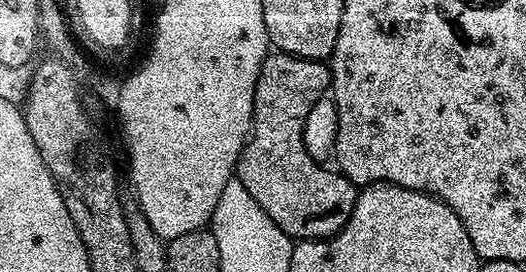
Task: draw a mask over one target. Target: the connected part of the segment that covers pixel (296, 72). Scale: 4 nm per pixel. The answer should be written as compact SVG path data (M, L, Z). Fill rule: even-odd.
M279 50L269 54L262 62L258 86L254 86L252 135L236 163L235 179L250 190L254 202L296 242L335 236L344 229L356 205L357 185L350 183L339 170L319 168L321 165L307 152L303 141L310 108L326 96L331 83L332 73L327 63L303 60Z

